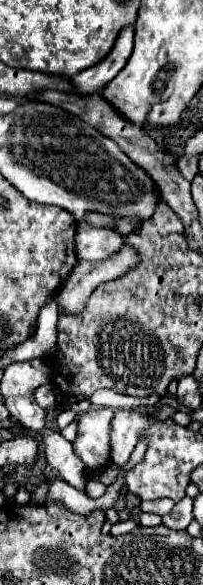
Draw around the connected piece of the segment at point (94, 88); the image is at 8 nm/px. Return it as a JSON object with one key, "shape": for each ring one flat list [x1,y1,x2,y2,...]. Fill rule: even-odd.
{"shape":[[127,26,119,34,115,48,105,60,69,78,73,88,77,88,77,94,89,96,93,92,101,92,123,70,123,66,131,56,131,48,133,48,133,26]]}

